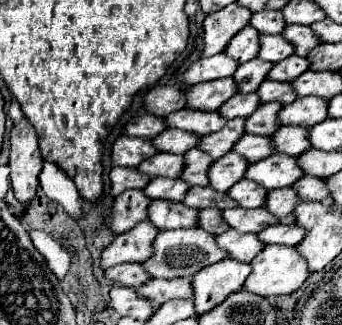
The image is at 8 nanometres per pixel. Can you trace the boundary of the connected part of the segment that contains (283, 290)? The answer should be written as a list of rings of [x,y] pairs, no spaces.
[[[265,245],[251,267],[251,277],[247,277],[243,289],[261,297],[289,295],[311,275],[305,259],[293,247],[283,245]]]

